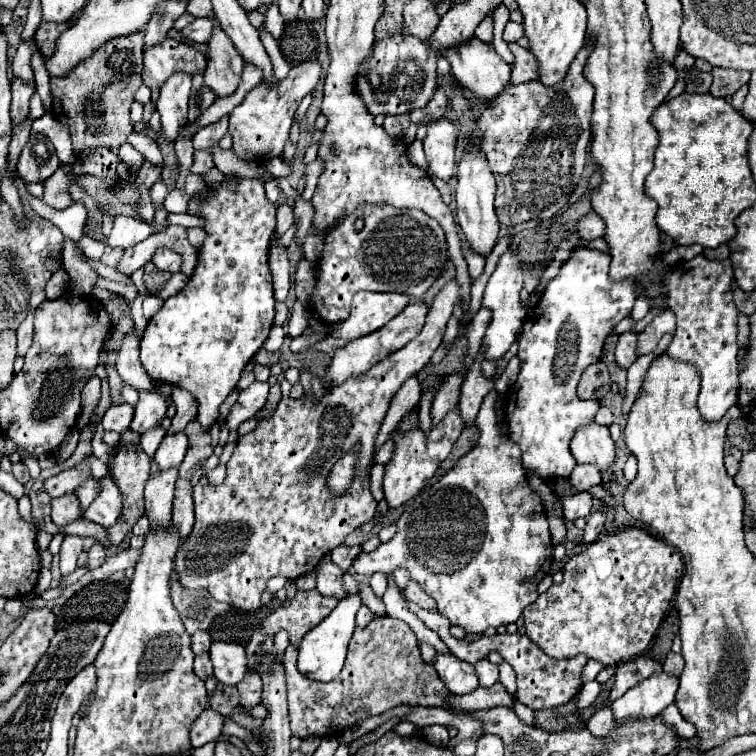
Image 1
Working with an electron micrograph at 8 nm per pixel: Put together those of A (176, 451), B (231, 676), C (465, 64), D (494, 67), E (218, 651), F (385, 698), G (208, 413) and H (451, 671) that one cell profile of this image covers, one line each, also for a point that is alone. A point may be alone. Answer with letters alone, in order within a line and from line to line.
A
B E
C D
F
G
H

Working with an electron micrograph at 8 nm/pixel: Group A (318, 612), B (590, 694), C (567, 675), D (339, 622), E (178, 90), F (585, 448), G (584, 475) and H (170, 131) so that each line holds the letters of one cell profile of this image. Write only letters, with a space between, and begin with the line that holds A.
A
B
C
D
E H
F
G

